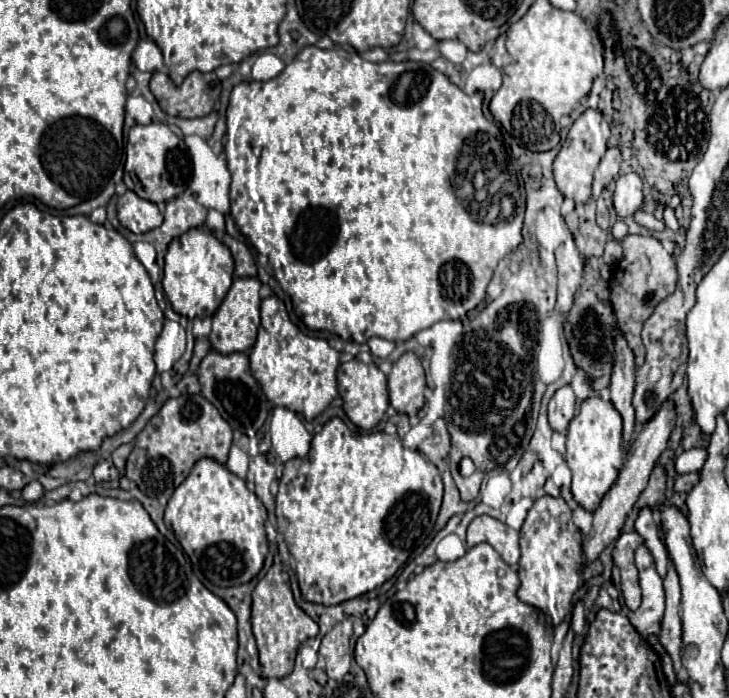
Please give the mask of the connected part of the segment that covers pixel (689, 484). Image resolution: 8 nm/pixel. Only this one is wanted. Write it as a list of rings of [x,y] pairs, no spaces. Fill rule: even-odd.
[[[693,472],[693,474],[683,474],[675,480],[673,484],[673,492],[689,492],[693,488],[693,484],[697,482],[699,478],[699,472]]]

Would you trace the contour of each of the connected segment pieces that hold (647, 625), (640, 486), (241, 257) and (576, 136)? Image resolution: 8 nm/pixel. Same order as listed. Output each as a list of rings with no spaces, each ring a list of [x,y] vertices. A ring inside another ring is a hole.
[[[639,546],[635,550],[635,566],[639,570],[639,584],[643,590],[643,602],[637,612],[631,612],[627,606],[623,606],[621,612],[639,630],[639,634],[655,648],[655,652],[659,656],[663,656],[665,648],[661,646],[659,636],[657,636],[661,630],[661,618],[663,618],[663,610],[665,610],[663,580],[657,574],[651,552],[645,546]]]
[[[671,402],[663,404],[663,410],[659,410],[659,414],[655,414],[655,418],[651,422],[647,422],[647,426],[641,428],[641,434],[637,438],[637,442],[633,444],[633,448],[629,450],[627,458],[625,458],[625,466],[619,472],[617,482],[611,486],[611,490],[603,496],[601,504],[597,506],[597,510],[593,512],[593,528],[587,536],[587,540],[583,542],[583,552],[587,562],[595,560],[605,546],[609,546],[613,540],[617,540],[617,536],[621,534],[621,528],[625,524],[625,516],[627,512],[633,508],[633,504],[637,502],[637,498],[641,496],[641,492],[647,488],[649,482],[649,474],[657,462],[657,458],[661,456],[661,452],[665,450],[665,444],[669,440],[671,428],[673,428],[673,418],[675,418],[675,408]]]
[[[229,234],[223,236],[223,244],[231,250],[233,254],[233,260],[235,260],[235,276],[249,276],[249,278],[255,278],[257,276],[257,268],[255,268],[255,262],[253,262],[253,256],[249,252],[249,248],[231,238]]]
[[[585,110],[569,128],[567,140],[563,142],[555,162],[553,162],[553,174],[557,188],[561,190],[563,196],[571,196],[577,204],[585,204],[587,198],[591,196],[591,184],[593,184],[593,172],[597,170],[605,150],[607,150],[607,140],[611,136],[609,122],[599,110]]]

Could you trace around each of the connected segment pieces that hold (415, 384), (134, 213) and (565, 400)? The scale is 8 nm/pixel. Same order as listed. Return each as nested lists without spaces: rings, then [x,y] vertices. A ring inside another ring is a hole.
[[[413,352],[403,354],[387,377],[389,402],[391,406],[407,416],[415,416],[423,404],[425,372],[419,358]]]
[[[127,190],[123,196],[119,196],[117,216],[119,216],[119,222],[125,228],[129,228],[133,234],[145,234],[163,222],[163,216],[161,216],[157,204],[139,198],[131,190]]]
[[[561,386],[553,394],[553,398],[549,400],[549,424],[553,430],[559,430],[559,432],[567,430],[567,424],[575,416],[575,404],[577,404],[577,398],[571,386]]]

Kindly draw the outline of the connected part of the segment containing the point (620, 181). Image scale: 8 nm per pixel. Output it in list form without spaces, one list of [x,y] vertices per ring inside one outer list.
[[[629,172],[617,178],[613,206],[621,218],[629,218],[643,208],[643,180],[639,174]]]

